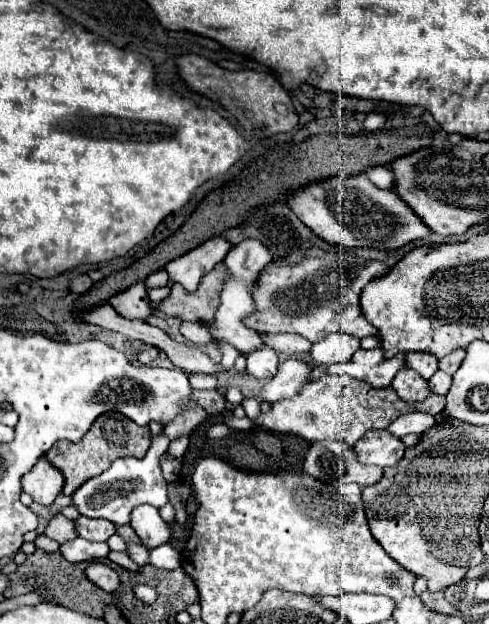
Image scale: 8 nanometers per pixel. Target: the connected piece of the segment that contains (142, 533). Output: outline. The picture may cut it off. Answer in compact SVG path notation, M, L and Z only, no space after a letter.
M138 506L138 508L134 508L130 526L134 528L134 532L138 534L138 538L142 540L142 544L148 550L154 550L154 548L166 544L168 538L170 538L170 528L160 518L158 508L154 508L154 506Z

